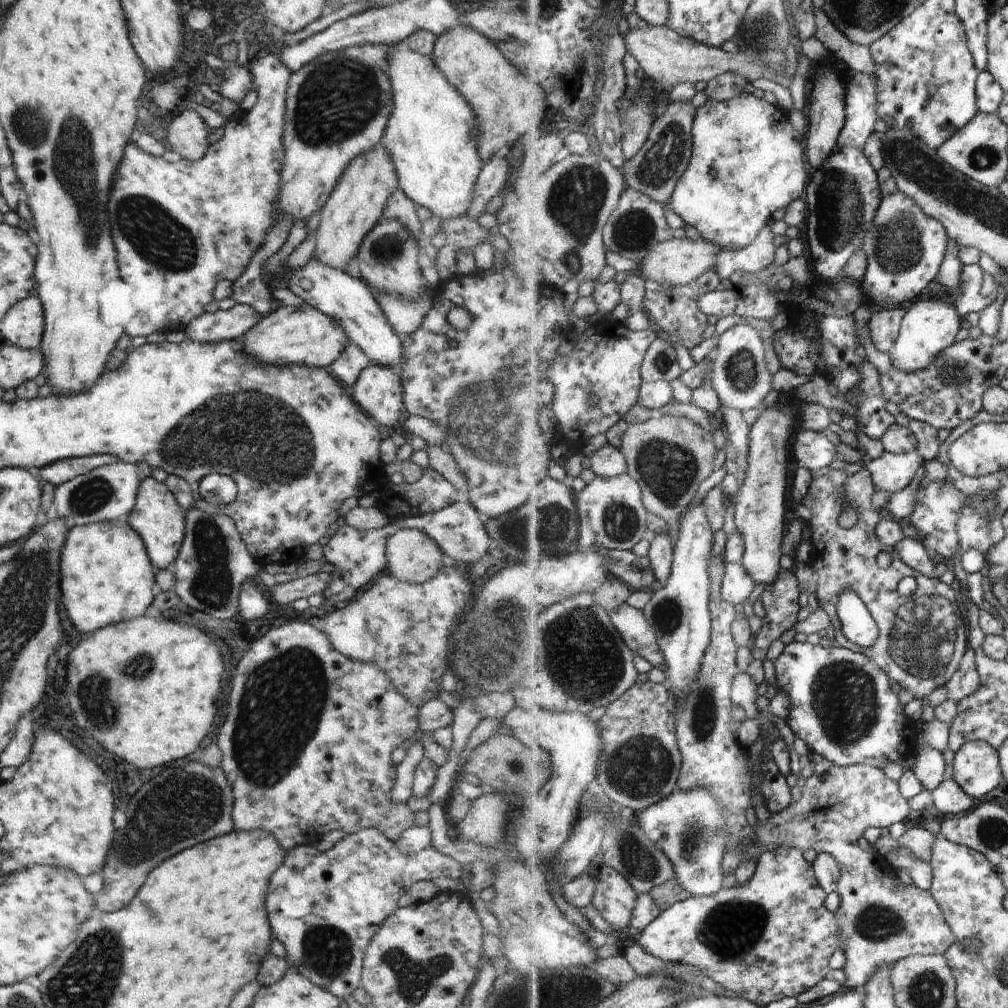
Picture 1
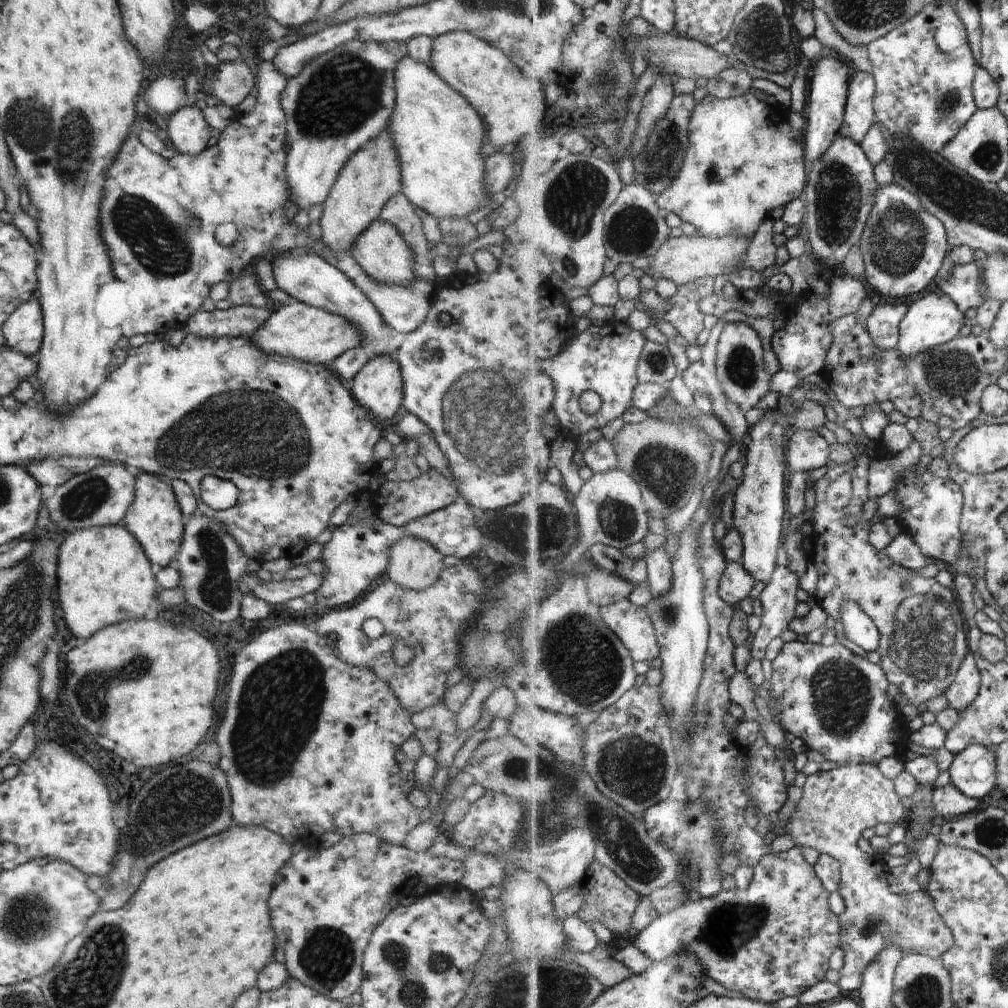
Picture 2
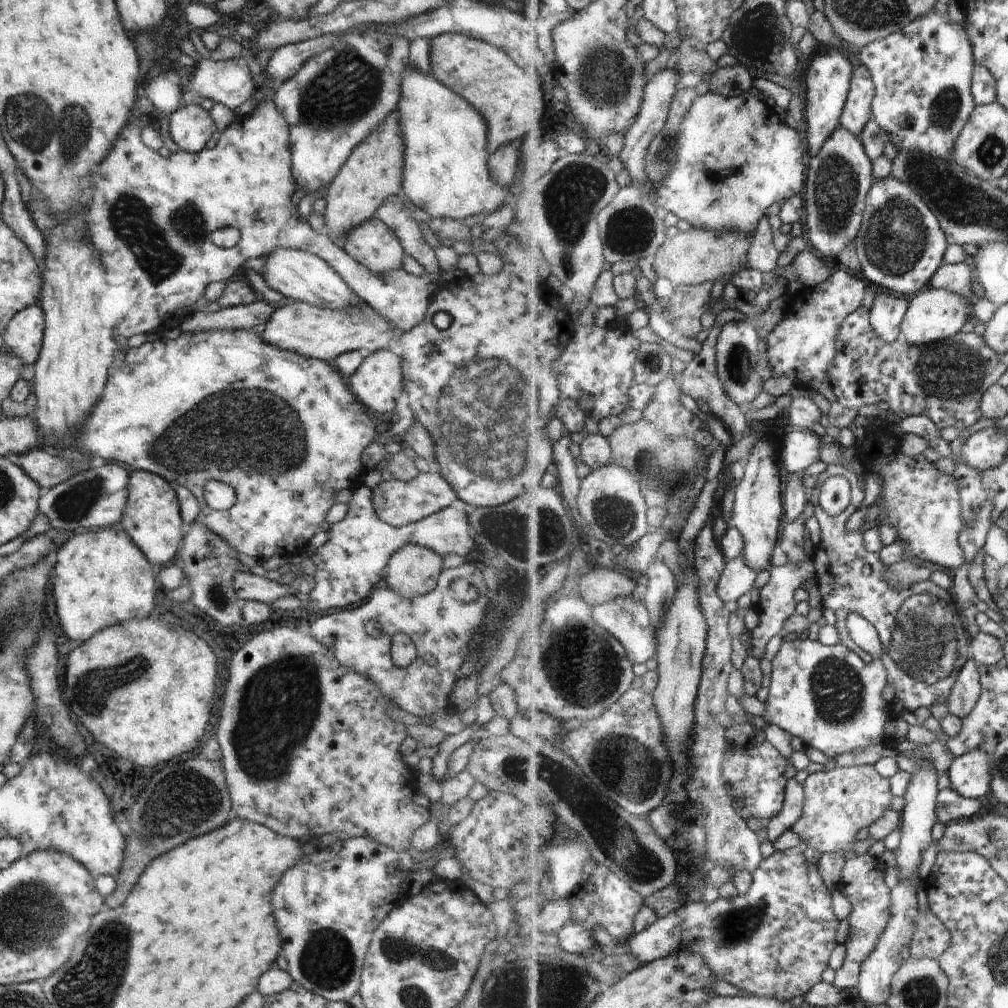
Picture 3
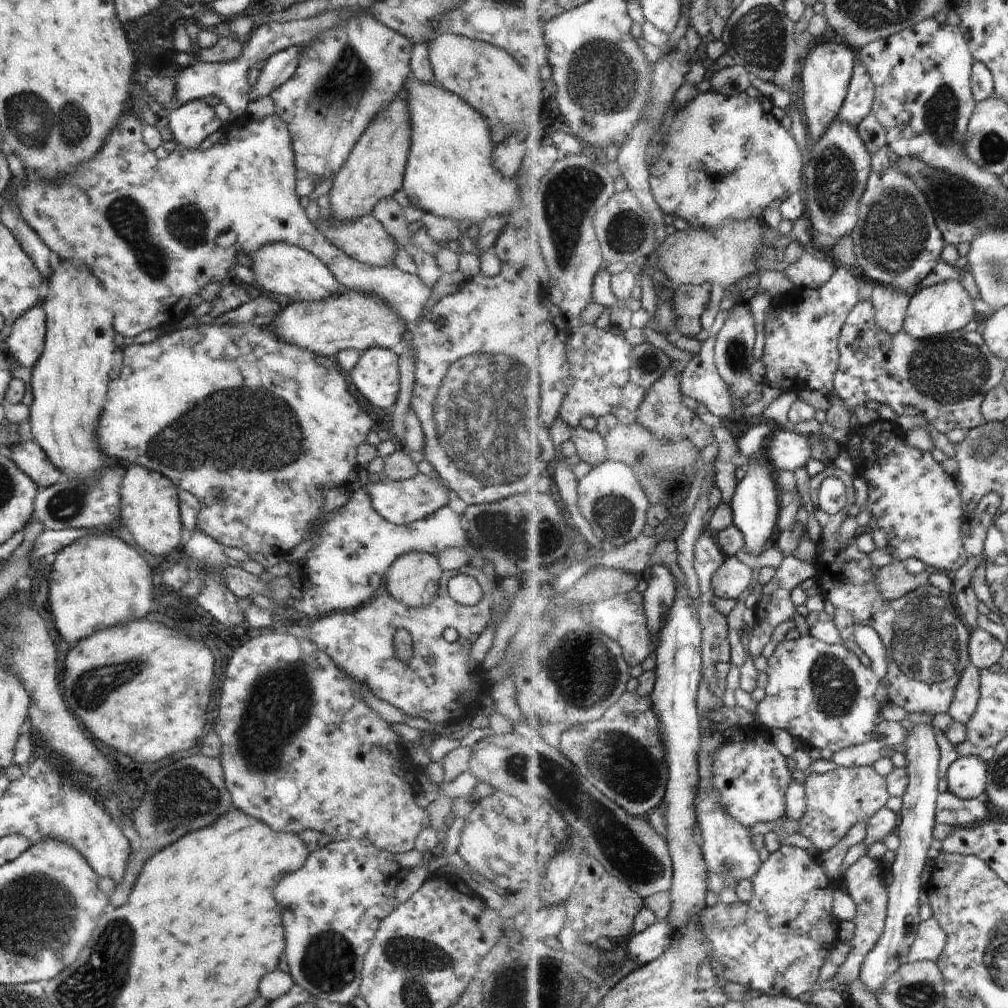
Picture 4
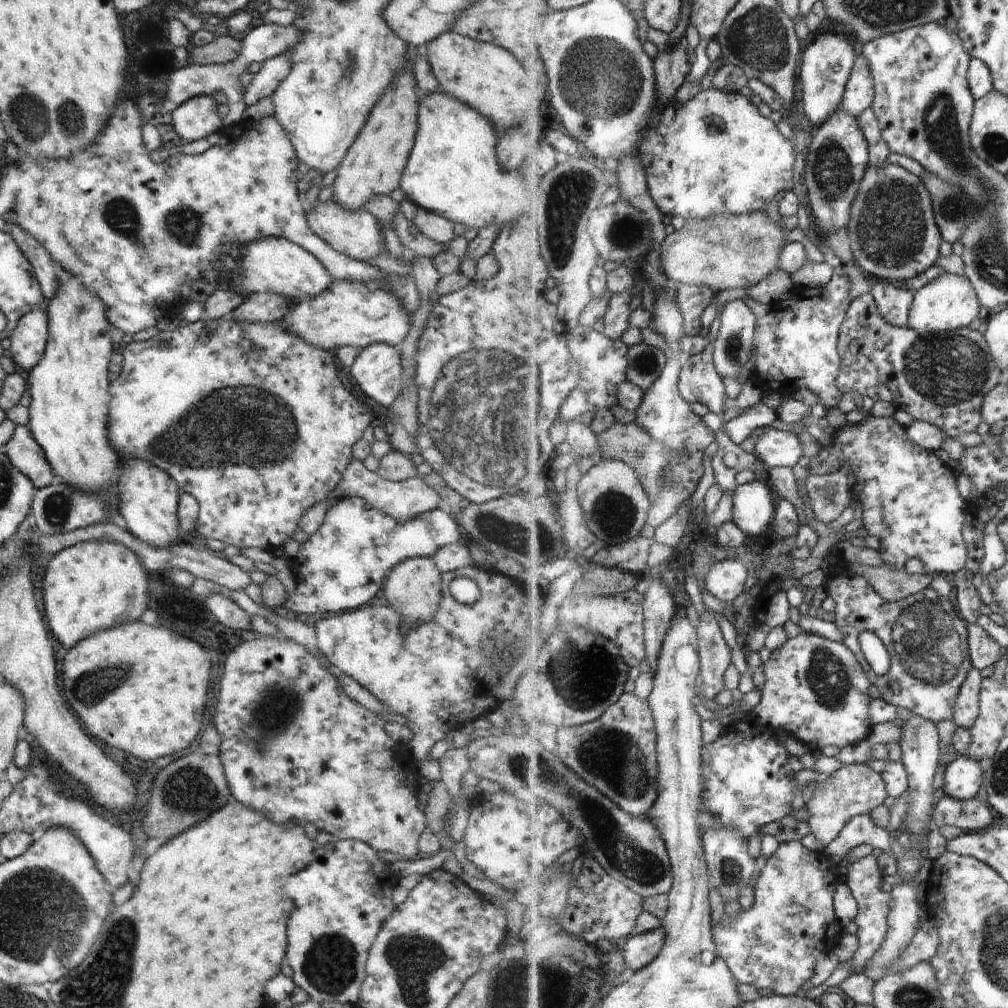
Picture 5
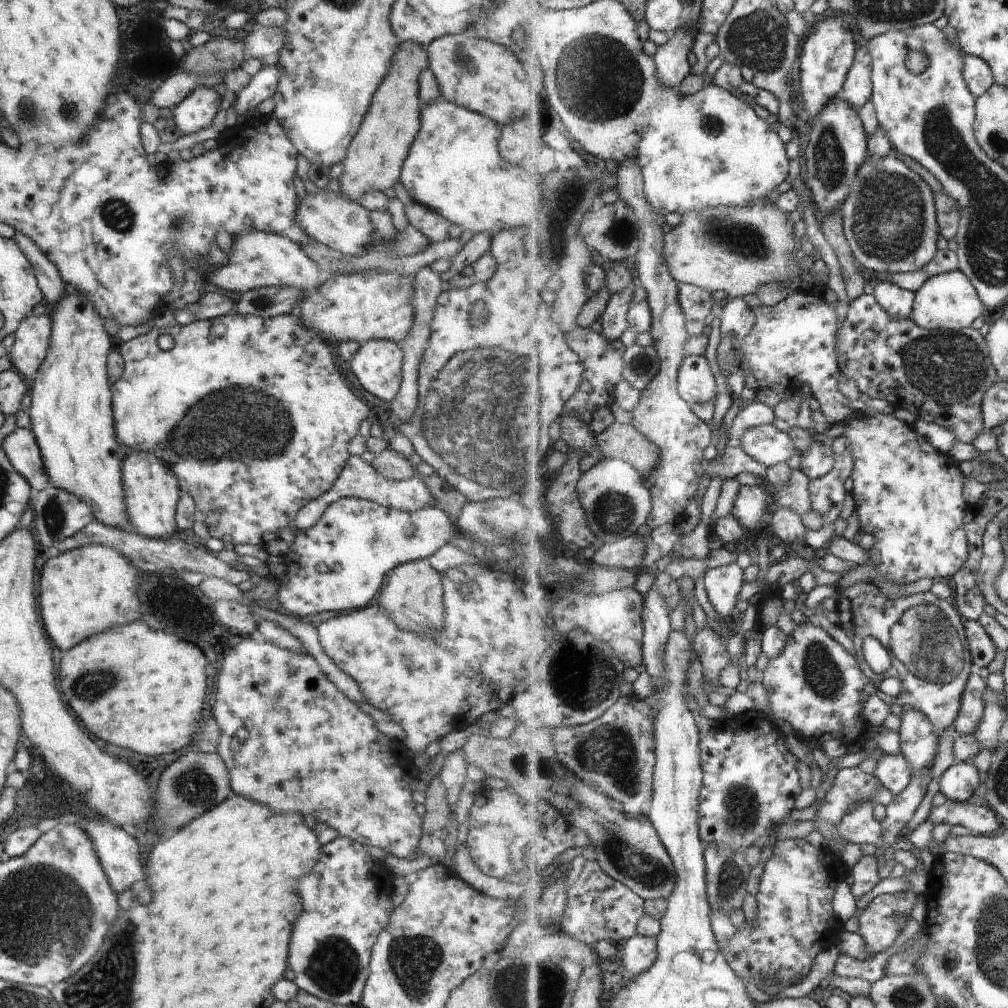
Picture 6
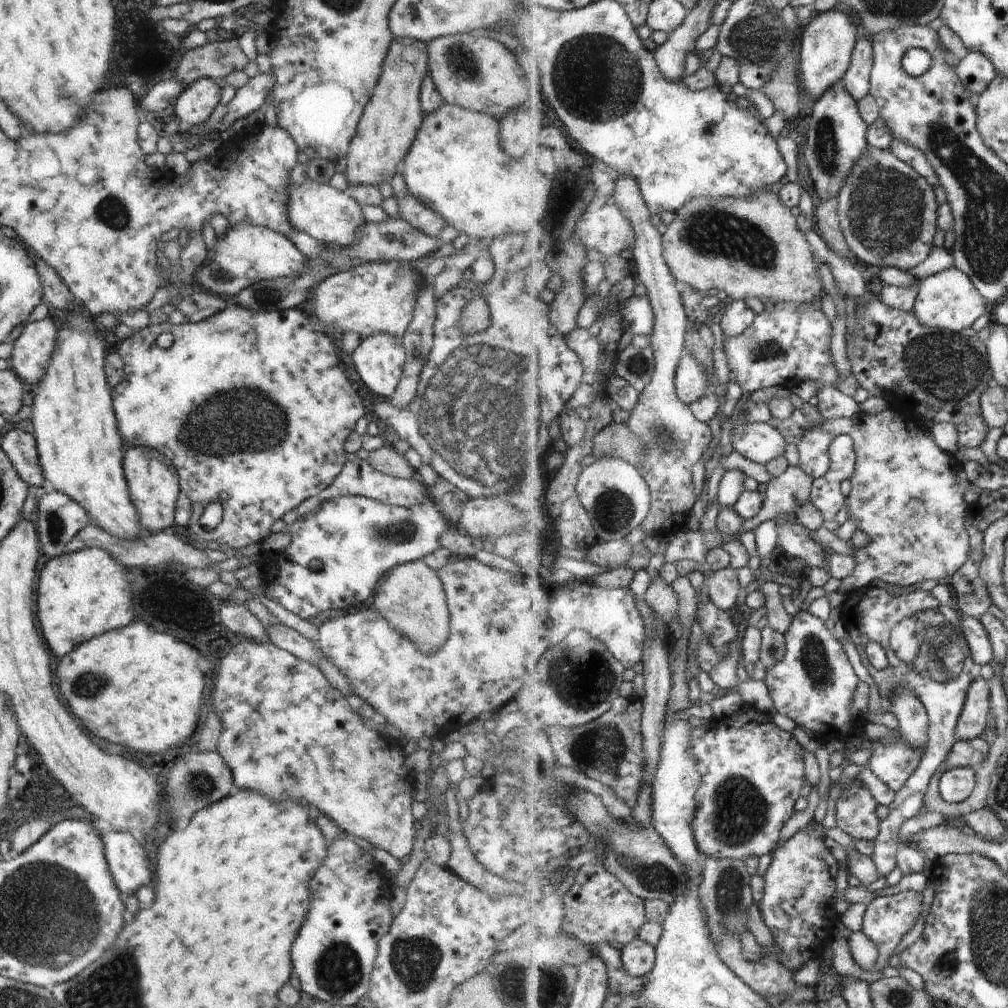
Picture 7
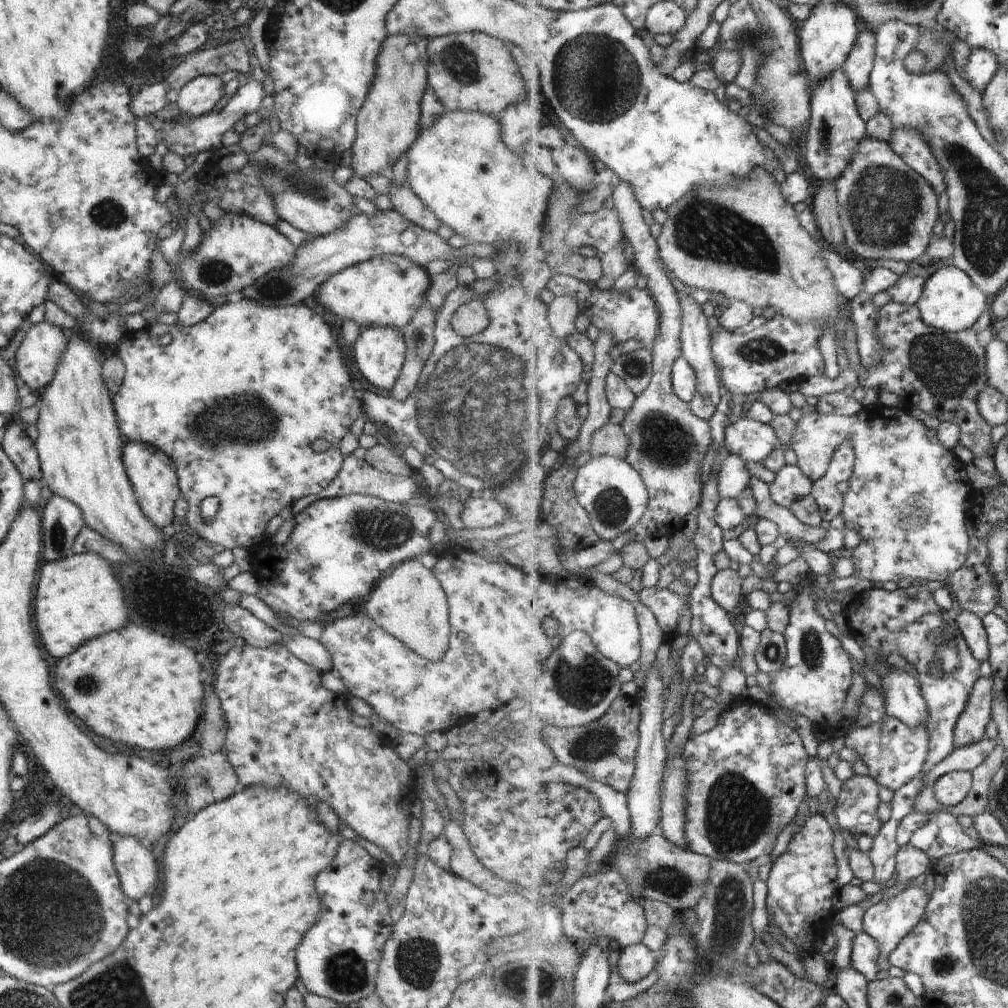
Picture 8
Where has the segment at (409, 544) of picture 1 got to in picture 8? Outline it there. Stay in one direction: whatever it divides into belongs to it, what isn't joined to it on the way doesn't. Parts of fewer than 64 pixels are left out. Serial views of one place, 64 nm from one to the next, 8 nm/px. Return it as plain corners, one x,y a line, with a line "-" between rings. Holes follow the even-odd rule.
419,560
402,561
384,576
370,591
366,615
422,658
440,660
449,647
451,626
447,596
438,579

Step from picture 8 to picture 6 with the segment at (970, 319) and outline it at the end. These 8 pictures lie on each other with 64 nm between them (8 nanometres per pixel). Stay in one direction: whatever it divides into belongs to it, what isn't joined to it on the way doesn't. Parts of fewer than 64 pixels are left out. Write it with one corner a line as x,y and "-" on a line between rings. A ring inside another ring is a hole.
959,268
957,271
934,275
924,283
924,286
917,292
912,318
920,326
920,331
960,332
962,329
970,328
980,316
989,312
973,280
970,280
970,277

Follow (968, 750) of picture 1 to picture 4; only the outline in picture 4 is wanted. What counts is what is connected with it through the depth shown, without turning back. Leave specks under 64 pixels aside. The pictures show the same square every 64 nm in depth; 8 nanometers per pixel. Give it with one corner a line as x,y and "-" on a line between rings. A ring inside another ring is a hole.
960,756
948,769
949,789
963,799
986,797
989,762
979,756

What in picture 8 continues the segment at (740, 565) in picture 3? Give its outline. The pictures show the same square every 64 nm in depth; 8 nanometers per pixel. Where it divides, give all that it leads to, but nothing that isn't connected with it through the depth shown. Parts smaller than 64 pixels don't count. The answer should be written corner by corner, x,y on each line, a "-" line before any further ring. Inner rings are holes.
734,569
721,570
713,582
713,597
728,612
732,612
738,604
746,605
746,595
742,588
744,578

